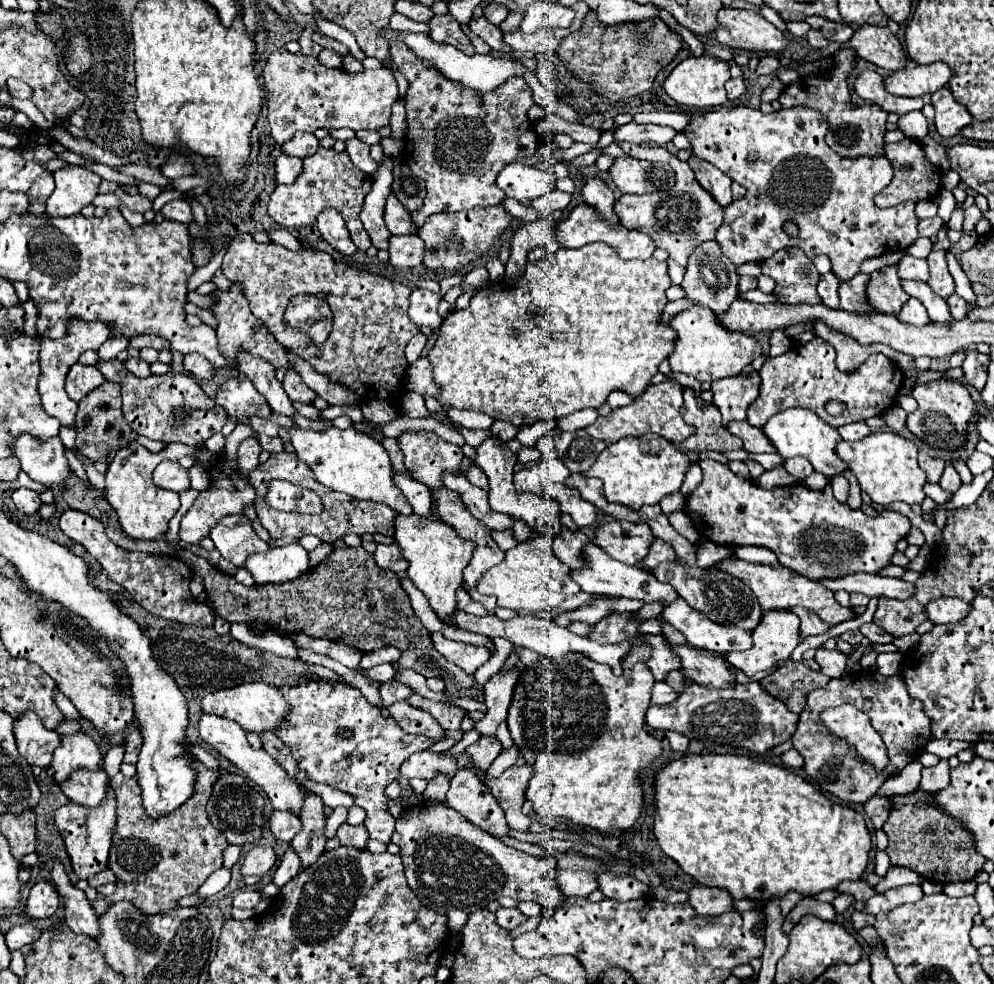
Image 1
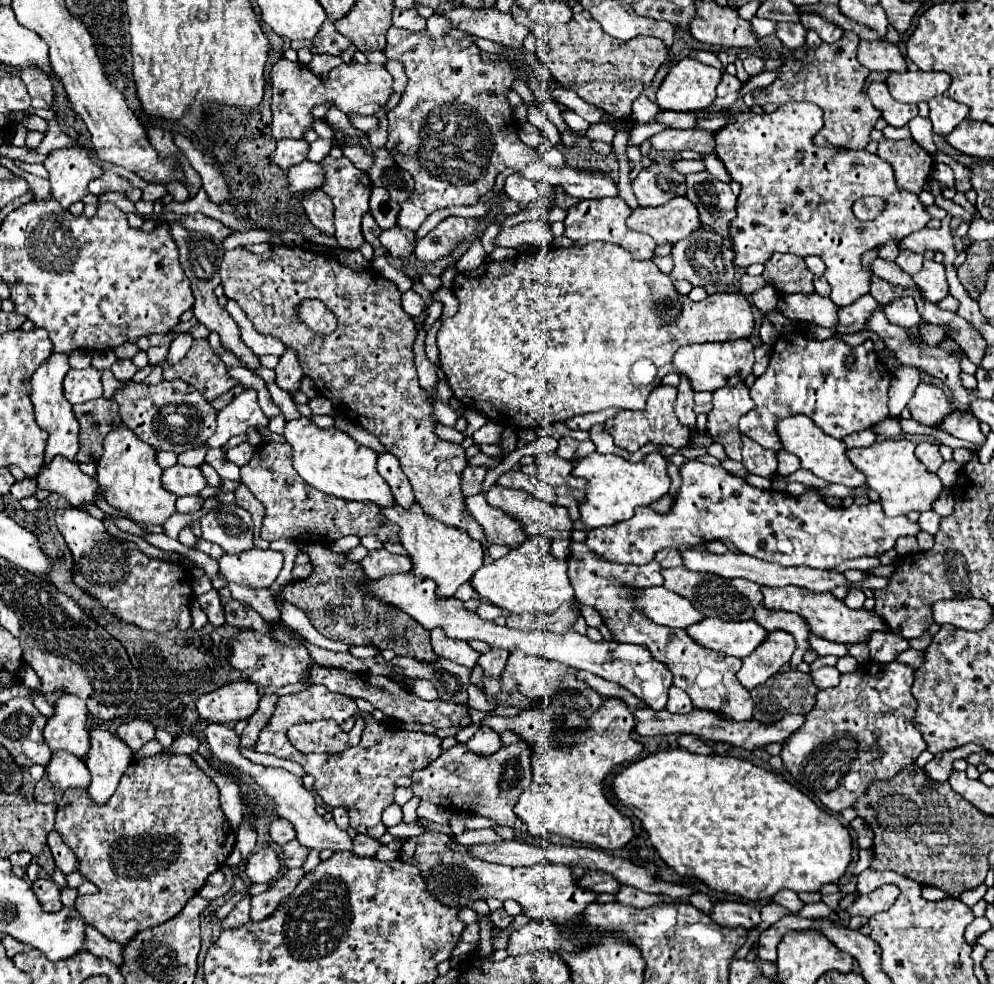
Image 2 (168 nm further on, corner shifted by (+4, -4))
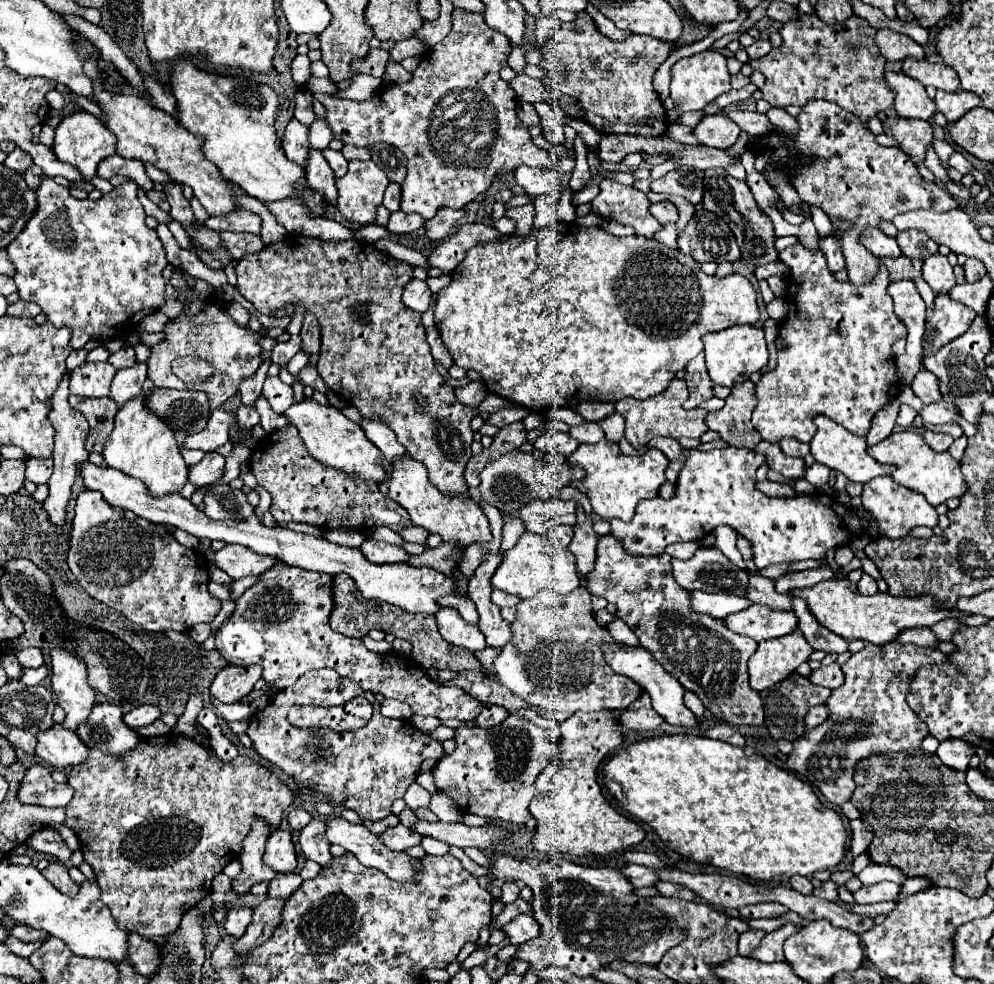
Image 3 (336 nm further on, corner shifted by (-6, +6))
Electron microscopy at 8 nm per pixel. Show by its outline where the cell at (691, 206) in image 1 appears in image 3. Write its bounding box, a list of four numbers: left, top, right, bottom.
[649,200,679,226]

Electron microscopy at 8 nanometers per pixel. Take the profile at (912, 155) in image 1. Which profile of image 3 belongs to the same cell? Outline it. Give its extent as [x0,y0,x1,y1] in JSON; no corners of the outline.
[885,118,933,166]

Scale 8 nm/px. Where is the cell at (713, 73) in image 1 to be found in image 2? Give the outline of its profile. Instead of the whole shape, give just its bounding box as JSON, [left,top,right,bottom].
[657,58,721,112]

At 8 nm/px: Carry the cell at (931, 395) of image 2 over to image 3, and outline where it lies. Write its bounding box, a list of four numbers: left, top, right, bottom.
[911,370,943,404]

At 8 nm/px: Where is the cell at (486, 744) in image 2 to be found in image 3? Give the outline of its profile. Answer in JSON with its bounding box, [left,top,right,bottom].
[477,704,509,728]

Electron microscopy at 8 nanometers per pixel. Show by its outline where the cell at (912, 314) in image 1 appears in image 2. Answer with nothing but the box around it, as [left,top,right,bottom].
[885,298,921,326]

